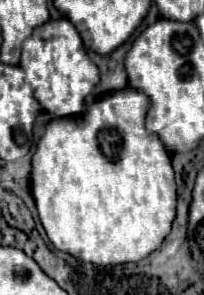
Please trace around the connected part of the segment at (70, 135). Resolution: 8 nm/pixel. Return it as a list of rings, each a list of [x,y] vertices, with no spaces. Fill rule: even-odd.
[[[126,86],[120,92],[110,92],[110,94],[102,96],[100,100],[96,100],[94,104],[90,104],[86,108],[86,112],[82,112],[78,116],[56,118],[56,120],[52,120],[52,122],[46,124],[44,136],[36,144],[36,152],[32,156],[32,174],[30,174],[30,180],[32,180],[32,196],[36,200],[40,222],[44,226],[50,242],[58,250],[68,252],[68,254],[72,254],[78,260],[92,262],[92,264],[98,264],[98,266],[126,264],[126,262],[140,262],[142,258],[146,258],[170,234],[170,228],[172,228],[172,222],[174,222],[174,216],[176,216],[176,182],[174,182],[174,170],[172,170],[172,164],[170,164],[170,154],[164,148],[164,144],[160,144],[160,138],[156,134],[150,134],[144,128],[146,110],[148,110],[148,96],[144,96],[144,92],[136,92],[136,88],[132,88],[132,86]]]

